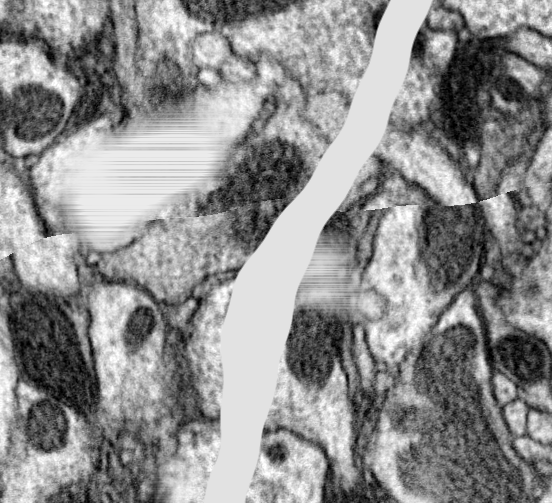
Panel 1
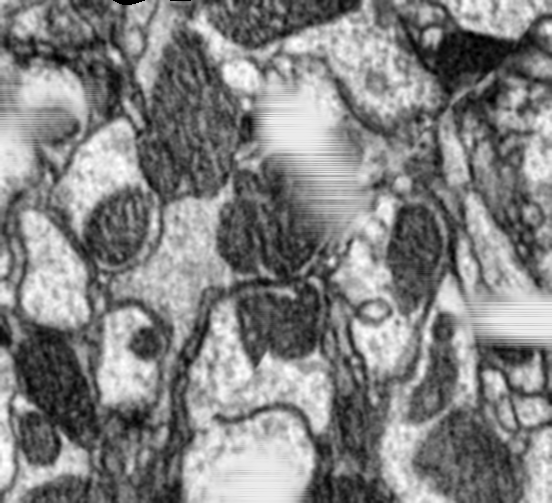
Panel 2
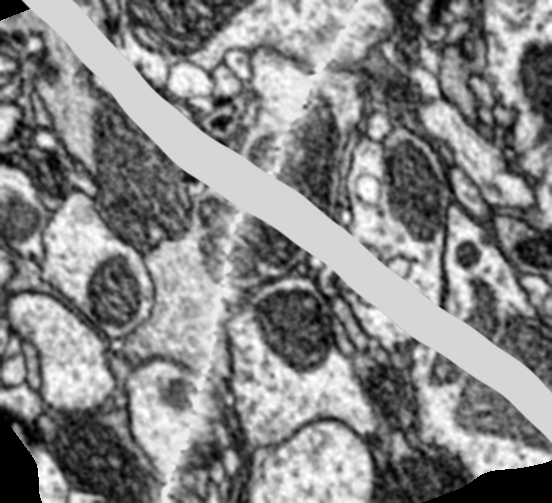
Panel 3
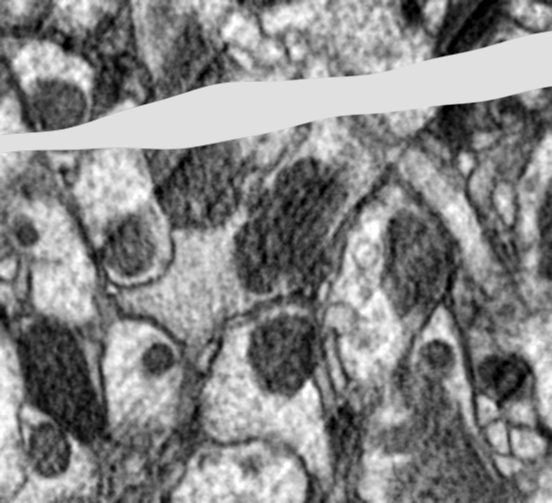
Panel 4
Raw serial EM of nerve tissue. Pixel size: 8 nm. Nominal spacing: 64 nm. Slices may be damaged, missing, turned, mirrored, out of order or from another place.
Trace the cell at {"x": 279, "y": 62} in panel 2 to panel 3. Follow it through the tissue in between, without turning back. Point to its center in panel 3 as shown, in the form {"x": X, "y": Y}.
{"x": 238, "y": 62}

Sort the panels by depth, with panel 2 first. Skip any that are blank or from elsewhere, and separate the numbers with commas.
2, 3, 4, 1

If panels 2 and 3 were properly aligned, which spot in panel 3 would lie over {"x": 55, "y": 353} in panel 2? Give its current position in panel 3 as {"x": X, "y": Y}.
{"x": 93, "y": 436}

